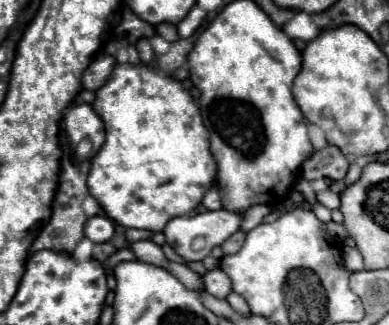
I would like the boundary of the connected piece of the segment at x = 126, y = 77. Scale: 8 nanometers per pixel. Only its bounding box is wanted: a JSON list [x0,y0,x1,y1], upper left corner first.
[88,63,216,231]

